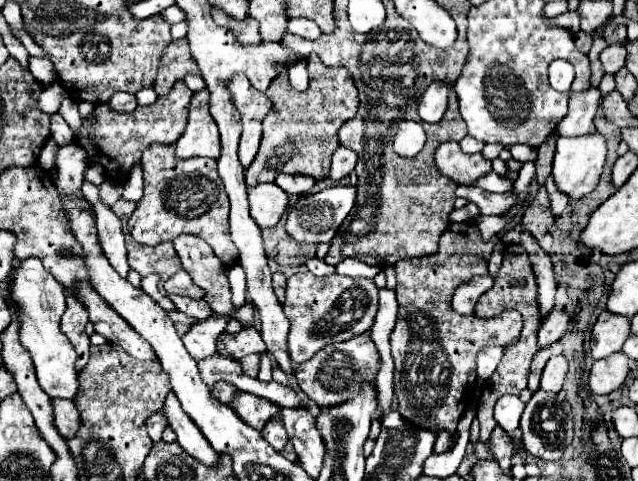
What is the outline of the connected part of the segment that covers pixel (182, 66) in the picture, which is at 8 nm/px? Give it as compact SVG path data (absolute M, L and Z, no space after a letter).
M181 38L181 40L173 40L163 54L163 62L155 80L157 96L161 98L167 92L171 92L175 82L183 80L185 74L199 74L199 66L189 52L187 38Z

